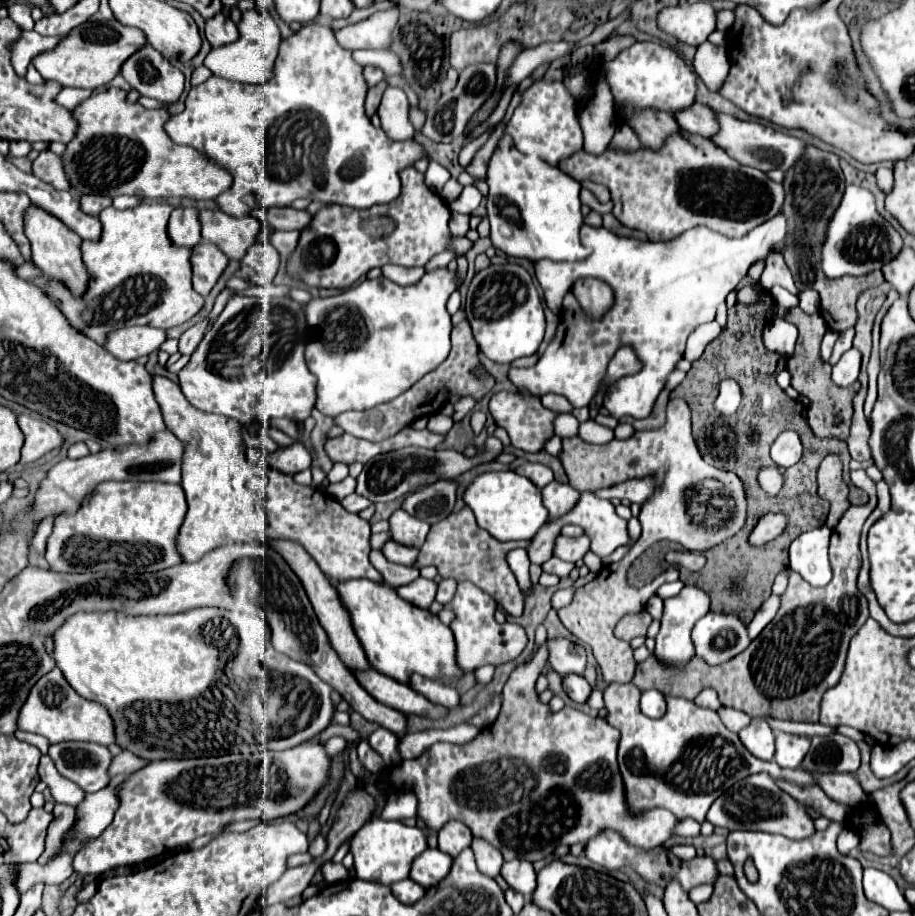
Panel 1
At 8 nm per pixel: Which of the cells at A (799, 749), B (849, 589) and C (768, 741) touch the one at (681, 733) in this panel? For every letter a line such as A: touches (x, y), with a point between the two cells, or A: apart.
A: touches (784, 767)
B: touches (679, 696)
C: touches (750, 751)

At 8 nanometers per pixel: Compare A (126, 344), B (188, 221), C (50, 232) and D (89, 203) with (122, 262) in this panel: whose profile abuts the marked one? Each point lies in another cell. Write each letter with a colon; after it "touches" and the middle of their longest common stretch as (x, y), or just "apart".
A: touches (132, 326)
B: touches (170, 236)
C: touches (87, 274)
D: touches (103, 209)

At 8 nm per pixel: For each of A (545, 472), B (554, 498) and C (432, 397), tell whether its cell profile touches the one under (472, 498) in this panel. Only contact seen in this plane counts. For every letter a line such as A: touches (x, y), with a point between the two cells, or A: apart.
A: touches (528, 479)
B: touches (544, 504)
C: apart

